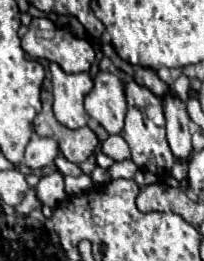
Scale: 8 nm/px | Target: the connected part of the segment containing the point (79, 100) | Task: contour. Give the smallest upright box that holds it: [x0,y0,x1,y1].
[50,64,94,128]

